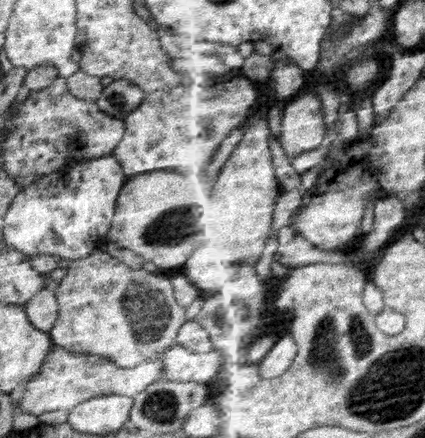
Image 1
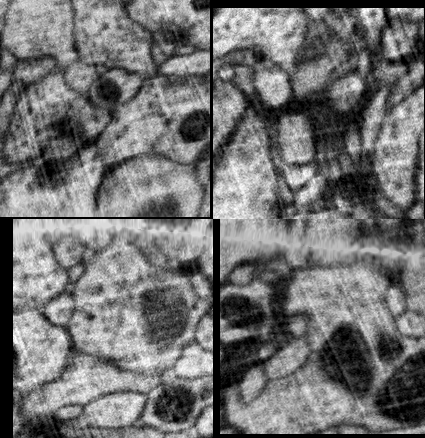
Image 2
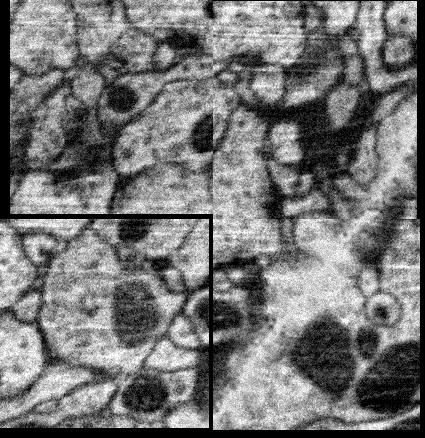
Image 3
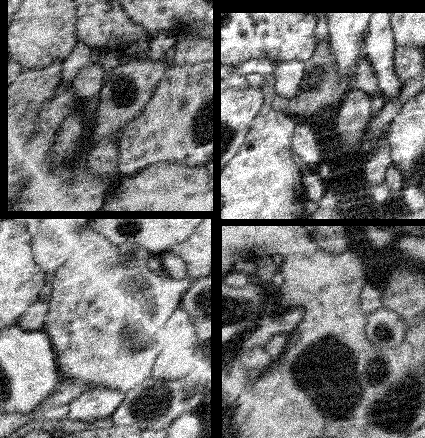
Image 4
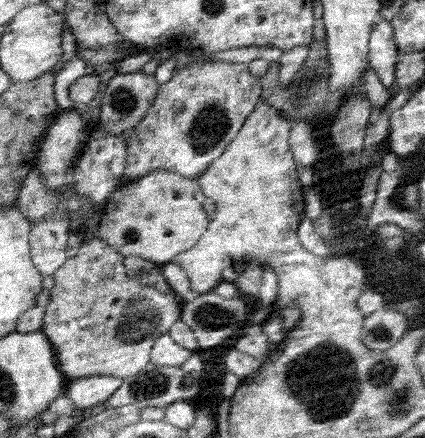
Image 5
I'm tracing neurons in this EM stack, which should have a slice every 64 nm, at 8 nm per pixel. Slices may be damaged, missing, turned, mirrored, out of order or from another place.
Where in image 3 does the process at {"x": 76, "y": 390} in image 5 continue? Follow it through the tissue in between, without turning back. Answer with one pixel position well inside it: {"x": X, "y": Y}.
{"x": 88, "y": 401}

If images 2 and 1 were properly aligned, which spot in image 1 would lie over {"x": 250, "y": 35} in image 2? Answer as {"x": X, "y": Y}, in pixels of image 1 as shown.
{"x": 266, "y": 27}

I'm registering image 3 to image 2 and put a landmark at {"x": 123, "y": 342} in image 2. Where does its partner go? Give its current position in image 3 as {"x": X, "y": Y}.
{"x": 95, "y": 334}

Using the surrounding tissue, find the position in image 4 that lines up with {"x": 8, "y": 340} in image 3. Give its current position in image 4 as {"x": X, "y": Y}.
{"x": 16, "y": 348}

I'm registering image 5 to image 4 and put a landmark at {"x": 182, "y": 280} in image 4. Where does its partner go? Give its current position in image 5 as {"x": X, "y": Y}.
{"x": 186, "y": 293}

